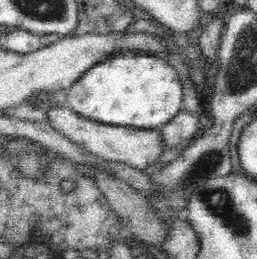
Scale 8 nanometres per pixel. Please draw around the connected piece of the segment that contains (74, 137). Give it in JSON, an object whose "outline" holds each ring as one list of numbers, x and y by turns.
{"outline":[[68,105,51,106,46,112,46,117,46,122,54,130,68,138,74,145,78,145,78,147,84,148,92,155,100,156,106,161,122,162,144,171,164,151,164,144,162,144,162,138,160,138,159,128,145,130,126,126,109,126,100,122,82,123,82,119,86,117,78,115]]}

